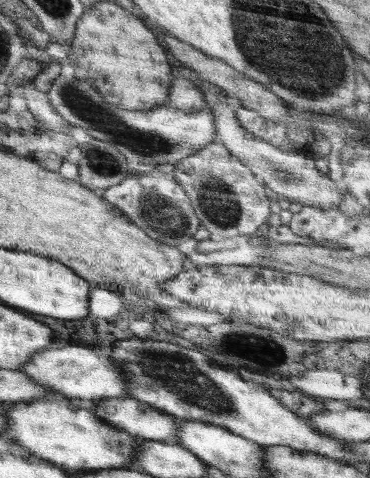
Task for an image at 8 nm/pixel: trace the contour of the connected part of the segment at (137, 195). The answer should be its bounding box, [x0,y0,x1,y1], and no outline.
[103,169,200,247]

